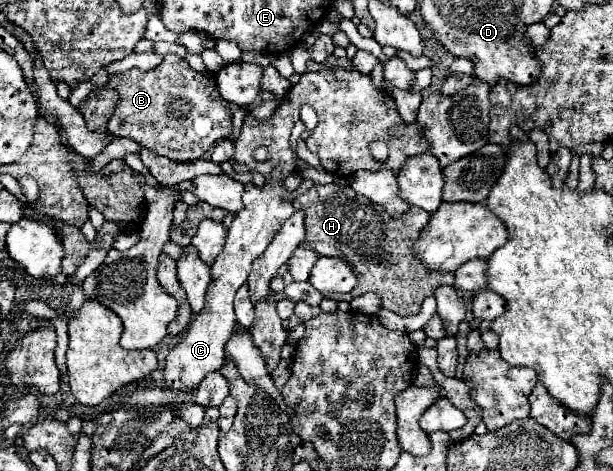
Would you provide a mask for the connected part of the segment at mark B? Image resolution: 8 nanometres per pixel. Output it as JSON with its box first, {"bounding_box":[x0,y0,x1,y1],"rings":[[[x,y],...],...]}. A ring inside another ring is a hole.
{"bounding_box":[108,55,232,161],"rings":[[[164,55],[162,63],[150,71],[142,69],[128,69],[126,73],[112,75],[108,81],[110,89],[116,89],[120,99],[116,103],[116,111],[108,121],[108,133],[114,137],[132,137],[142,147],[152,149],[158,155],[164,155],[172,161],[188,161],[200,159],[208,153],[220,139],[232,133],[232,111],[224,105],[222,97],[218,95],[214,75],[194,71],[182,57],[178,55]]]}

